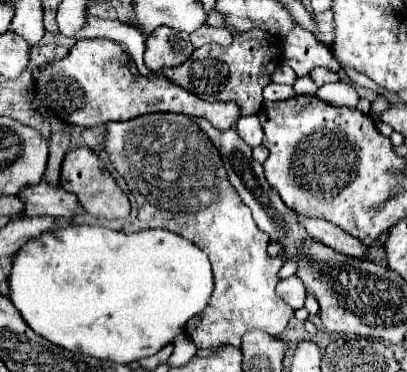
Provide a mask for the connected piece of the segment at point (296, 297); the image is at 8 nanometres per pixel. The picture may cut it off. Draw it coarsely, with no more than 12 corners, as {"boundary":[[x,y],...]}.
{"boundary":[[295,275],[277,283],[277,295],[293,309],[303,307],[305,287]]}

